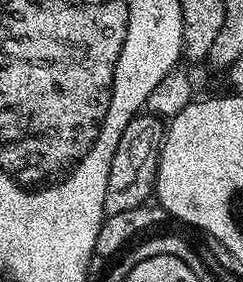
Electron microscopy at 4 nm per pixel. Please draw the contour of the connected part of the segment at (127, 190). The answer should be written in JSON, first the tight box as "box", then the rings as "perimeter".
{"box":[104,113,165,215],"perimeter":[[[141,113],[126,125],[122,141],[118,141],[118,149],[114,149],[114,161],[110,161],[104,202],[105,215],[126,213],[126,209],[138,209],[153,198],[165,130],[165,120],[151,113]]]}

